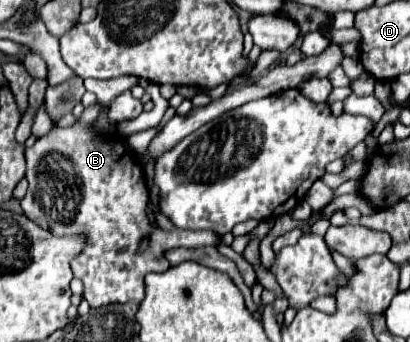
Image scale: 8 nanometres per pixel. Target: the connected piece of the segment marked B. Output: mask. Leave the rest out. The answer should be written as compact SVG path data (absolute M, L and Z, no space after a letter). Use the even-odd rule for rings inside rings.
M95 102L93 106L85 108L83 114L75 120L69 128L55 126L45 136L37 138L37 142L25 150L27 172L25 178L29 182L27 194L21 200L21 208L37 226L51 230L55 236L73 236L85 234L83 250L71 260L73 276L83 282L83 300L89 302L91 308L101 308L107 304L125 304L131 300L141 302L145 298L145 274L149 272L165 272L169 262L165 252L171 248L203 248L203 246L217 246L221 240L217 234L209 230L163 230L153 226L147 218L147 200L149 190L145 184L145 172L141 174L139 154L127 146L125 138L117 134L103 134L99 128L91 126L97 122L103 112L103 106ZM143 238L149 240L145 252L139 250Z

